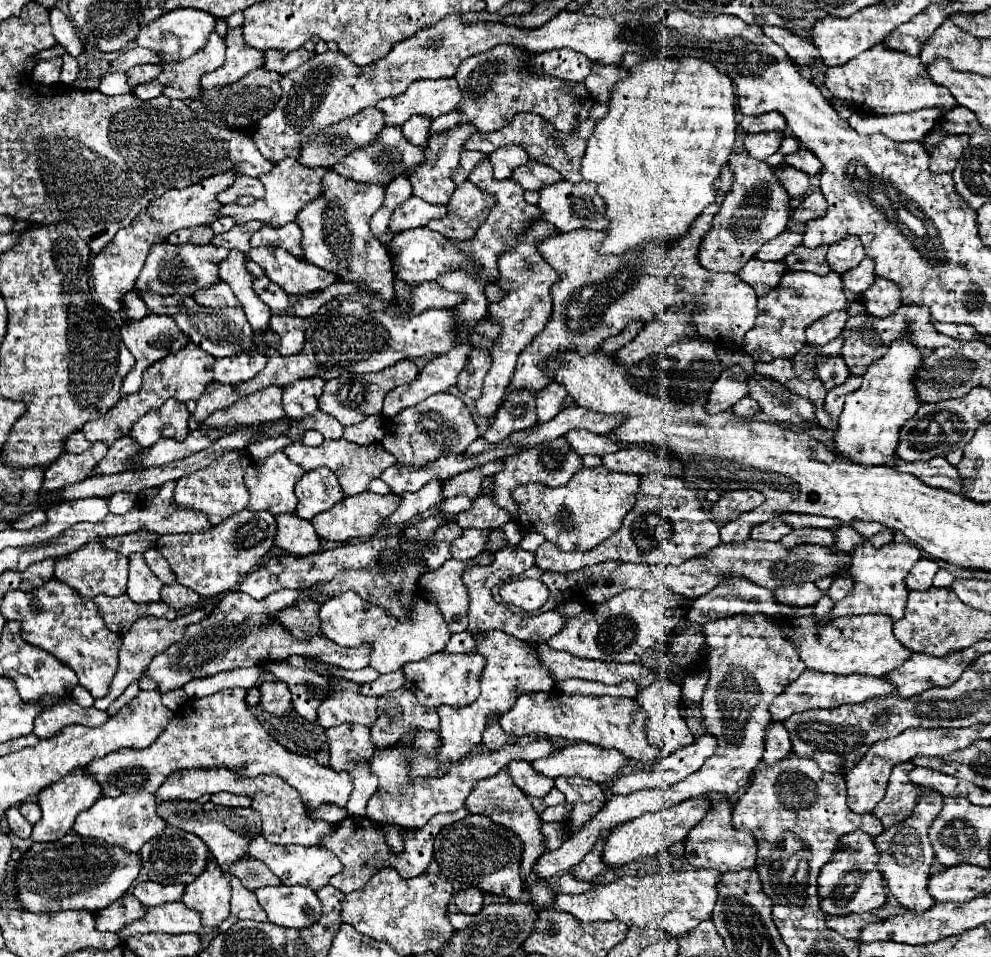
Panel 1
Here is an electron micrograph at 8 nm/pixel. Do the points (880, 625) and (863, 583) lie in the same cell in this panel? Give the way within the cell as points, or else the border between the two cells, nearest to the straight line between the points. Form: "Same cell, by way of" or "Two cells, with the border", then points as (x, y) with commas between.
Two cells, with the border (815, 615), (816, 618), (814, 620), (821, 625), (833, 622), (837, 617), (862, 615), (863, 613), (886, 615), (894, 621)

